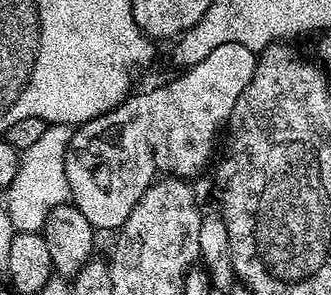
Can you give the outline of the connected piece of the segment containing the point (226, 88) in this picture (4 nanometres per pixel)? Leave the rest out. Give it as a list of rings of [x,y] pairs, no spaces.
[[[225,43],[212,49],[199,64],[185,68],[171,83],[163,87],[154,87],[151,91],[131,94],[117,107],[100,117],[73,128],[64,157],[64,172],[67,174],[69,198],[74,207],[88,217],[95,232],[117,232],[128,221],[128,213],[136,201],[144,195],[151,185],[163,173],[174,177],[191,177],[202,171],[202,166],[210,159],[214,151],[214,142],[218,139],[218,130],[230,122],[230,114],[240,101],[240,93],[248,89],[255,73],[257,54],[246,45]]]

